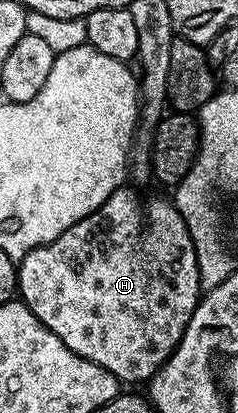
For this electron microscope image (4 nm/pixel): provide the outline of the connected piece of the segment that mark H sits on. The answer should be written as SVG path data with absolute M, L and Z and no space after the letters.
M117 187L97 211L73 223L53 243L29 251L17 265L17 297L81 359L105 367L120 383L146 383L181 343L199 302L201 286L197 251L180 206L155 197L146 209L136 190L131 189Z

